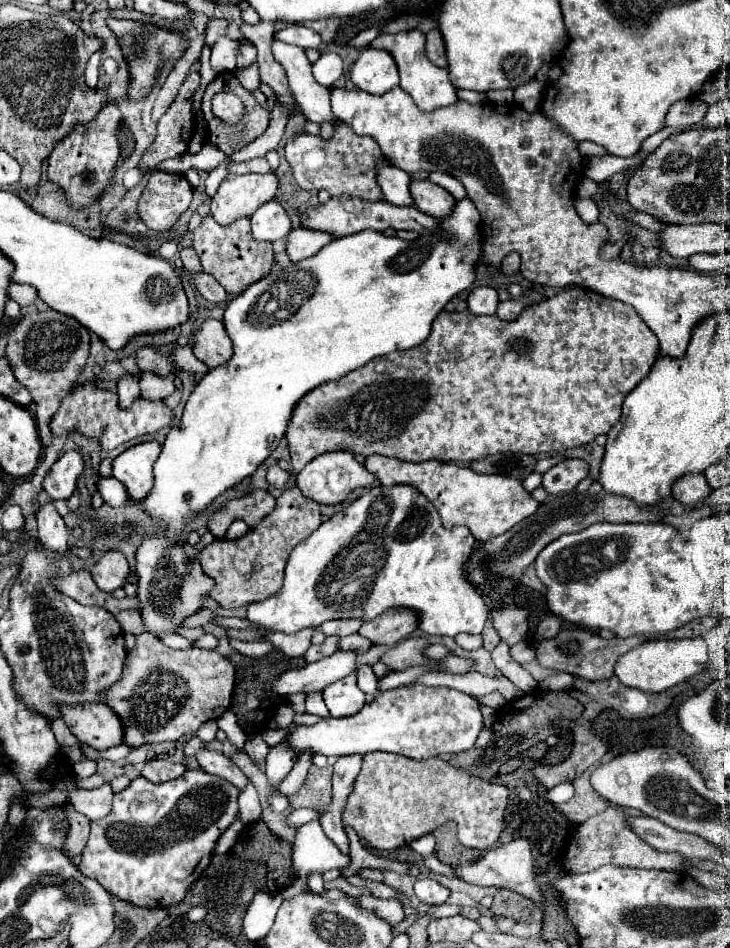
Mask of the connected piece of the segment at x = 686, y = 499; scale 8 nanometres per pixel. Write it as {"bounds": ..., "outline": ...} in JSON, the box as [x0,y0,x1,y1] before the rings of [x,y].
{"bounds":[673,475,711,509],"outline":[[[689,475],[689,477],[683,477],[675,483],[675,491],[673,491],[673,497],[689,507],[689,509],[697,509],[705,503],[705,499],[711,495],[711,487],[707,485],[705,481],[705,475]]]}

